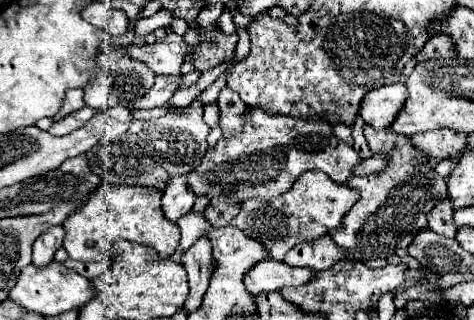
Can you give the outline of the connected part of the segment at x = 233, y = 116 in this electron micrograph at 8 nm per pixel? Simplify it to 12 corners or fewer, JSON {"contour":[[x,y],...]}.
{"contour":[[228,87],[218,97],[224,137],[240,131],[246,105]]}

